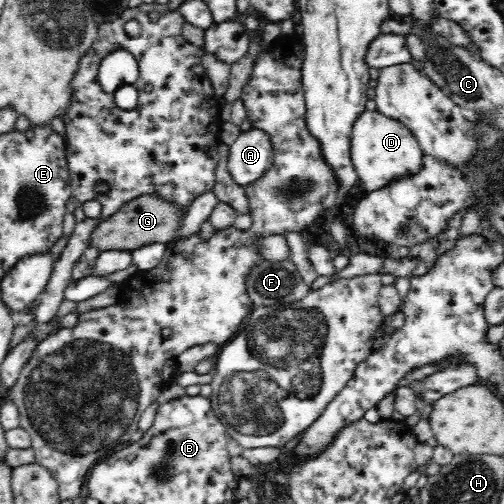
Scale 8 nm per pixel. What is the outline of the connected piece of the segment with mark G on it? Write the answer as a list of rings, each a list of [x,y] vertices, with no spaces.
[[[142,195],[124,204],[118,212],[100,221],[89,237],[89,247],[98,252],[108,250],[134,251],[144,246],[171,243],[181,226],[181,210],[174,204],[164,202],[156,195]]]

